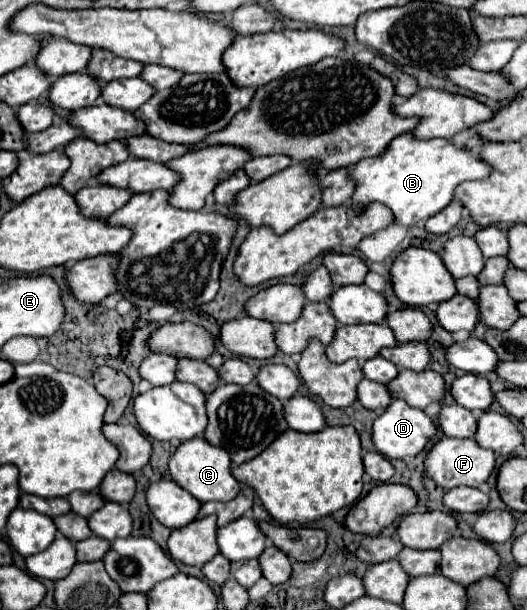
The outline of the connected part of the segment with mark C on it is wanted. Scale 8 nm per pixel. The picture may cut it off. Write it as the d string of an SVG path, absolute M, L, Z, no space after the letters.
M201 437L183 441L177 447L177 451L171 455L171 459L169 459L169 473L171 473L173 481L177 481L179 487L183 487L195 499L199 499L199 503L229 501L229 499L233 499L239 493L241 485L231 475L229 469L231 469L231 461L229 461L229 455L225 453L225 449L213 447Z

